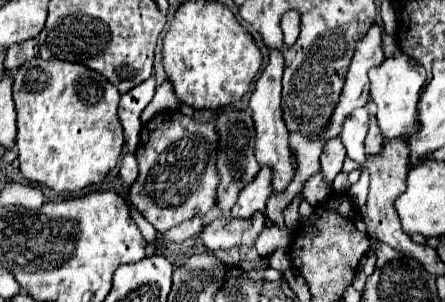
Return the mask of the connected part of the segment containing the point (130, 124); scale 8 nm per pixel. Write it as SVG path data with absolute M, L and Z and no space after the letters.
M150 77L148 81L144 81L134 91L122 95L122 101L120 101L120 121L122 121L122 127L124 127L126 151L128 153L136 151L138 133L140 133L140 127L142 127L140 125L140 113L152 101L154 89L156 89L156 77Z

